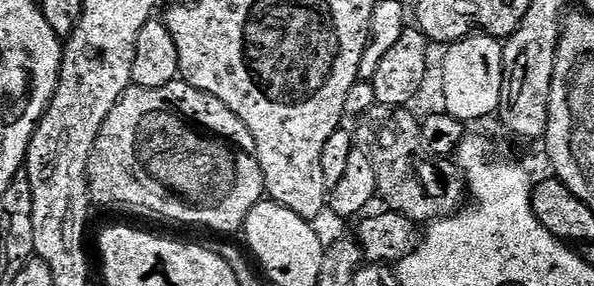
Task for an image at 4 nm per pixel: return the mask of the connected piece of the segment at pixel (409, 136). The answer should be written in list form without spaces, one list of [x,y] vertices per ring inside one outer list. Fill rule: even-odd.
[[[374,105],[361,116],[355,127],[356,146],[367,153],[375,165],[380,202],[385,202],[384,206],[390,211],[411,217],[418,225],[428,225],[457,214],[467,203],[465,176],[460,167],[449,157],[422,157],[418,132],[389,127],[389,115],[390,108]]]

